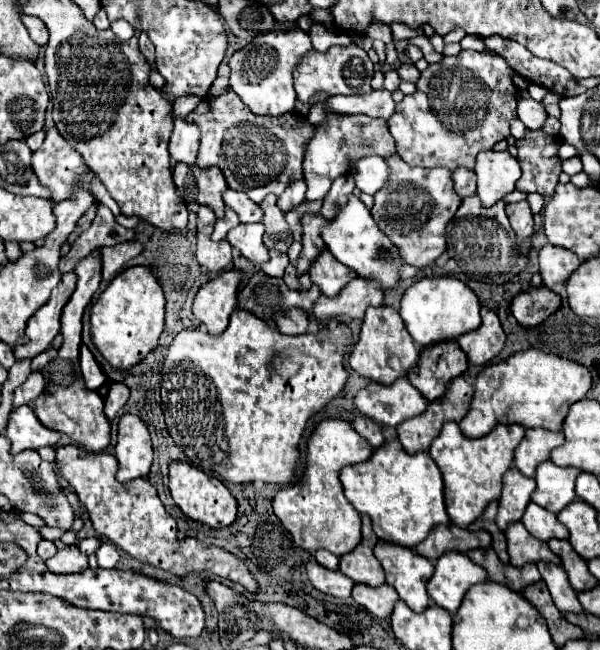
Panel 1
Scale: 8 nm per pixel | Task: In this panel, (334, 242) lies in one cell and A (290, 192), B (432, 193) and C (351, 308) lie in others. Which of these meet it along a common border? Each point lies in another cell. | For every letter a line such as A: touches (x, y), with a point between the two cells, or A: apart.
A: apart
B: touches (387, 236)
C: touches (373, 280)

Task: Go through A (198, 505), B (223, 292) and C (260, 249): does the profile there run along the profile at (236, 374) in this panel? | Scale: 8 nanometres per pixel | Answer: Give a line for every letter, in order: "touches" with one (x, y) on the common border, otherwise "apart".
A: touches (203, 470)
B: touches (224, 330)
C: apart

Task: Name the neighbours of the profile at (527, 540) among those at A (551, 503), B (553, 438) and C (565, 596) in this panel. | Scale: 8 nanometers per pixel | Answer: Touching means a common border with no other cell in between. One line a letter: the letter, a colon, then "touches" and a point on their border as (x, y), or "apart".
A: apart
B: apart
C: touches (549, 562)

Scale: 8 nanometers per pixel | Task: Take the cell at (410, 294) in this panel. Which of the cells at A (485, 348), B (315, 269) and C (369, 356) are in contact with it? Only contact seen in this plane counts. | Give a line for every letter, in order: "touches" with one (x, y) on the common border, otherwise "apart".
A: touches (474, 328)
B: apart
C: touches (408, 330)

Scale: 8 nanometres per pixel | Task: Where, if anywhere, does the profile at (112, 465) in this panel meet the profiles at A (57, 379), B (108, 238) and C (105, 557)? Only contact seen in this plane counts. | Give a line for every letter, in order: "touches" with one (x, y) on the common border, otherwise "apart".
A: touches (87, 449)
B: apart
C: touches (113, 544)

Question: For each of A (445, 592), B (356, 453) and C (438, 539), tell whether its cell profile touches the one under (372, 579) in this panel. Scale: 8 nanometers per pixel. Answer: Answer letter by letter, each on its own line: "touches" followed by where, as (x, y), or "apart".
A: apart
B: touches (360, 537)
C: apart

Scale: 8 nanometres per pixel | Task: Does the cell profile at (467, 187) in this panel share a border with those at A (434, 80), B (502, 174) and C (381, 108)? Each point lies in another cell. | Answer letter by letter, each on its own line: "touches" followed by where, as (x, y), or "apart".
A: touches (462, 167)
B: touches (476, 180)
C: apart

